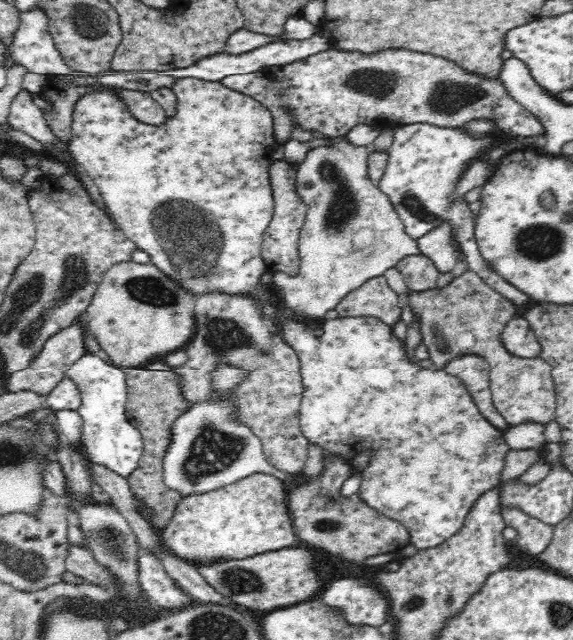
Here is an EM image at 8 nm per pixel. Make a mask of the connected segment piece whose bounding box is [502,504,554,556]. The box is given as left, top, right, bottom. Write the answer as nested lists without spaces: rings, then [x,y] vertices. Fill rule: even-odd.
[[[502,506],[502,518],[506,526],[516,530],[516,540],[514,544],[530,554],[540,554],[544,552],[546,546],[550,546],[550,540],[554,536],[554,526],[546,524],[544,520],[530,516],[518,506]]]

